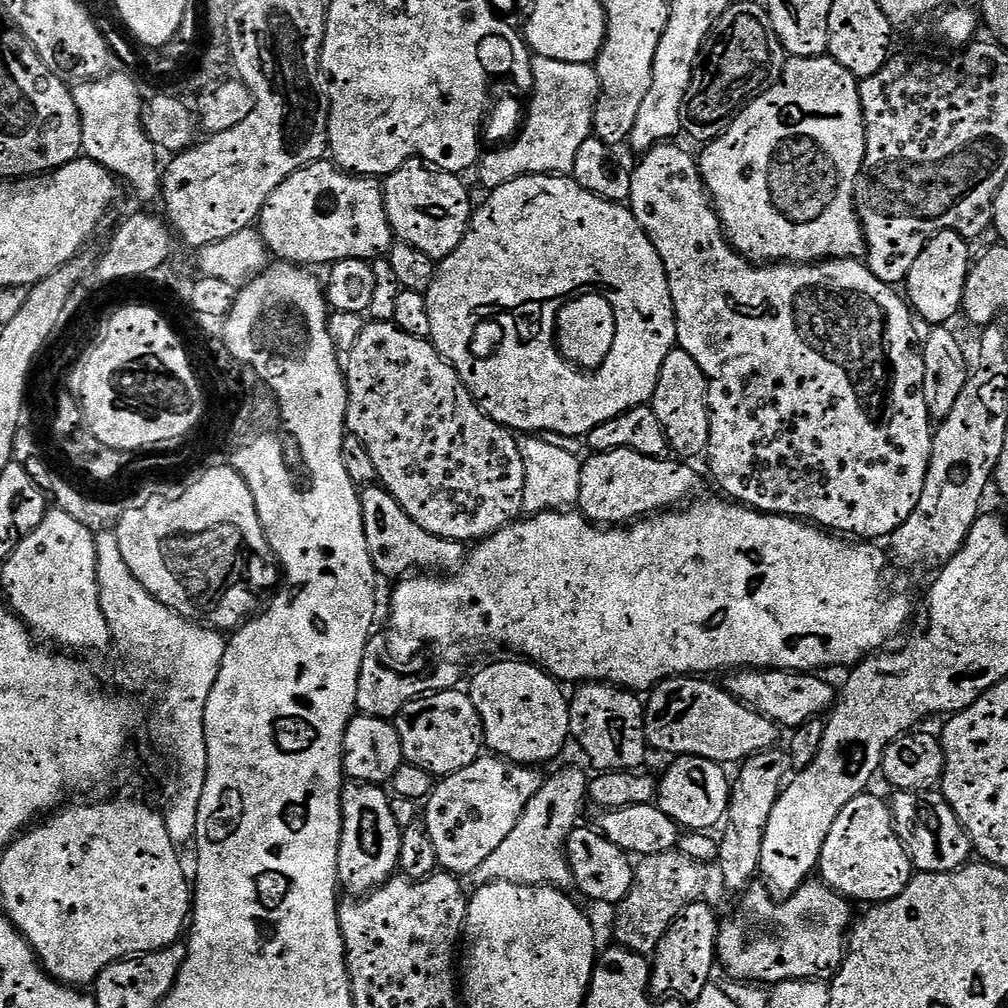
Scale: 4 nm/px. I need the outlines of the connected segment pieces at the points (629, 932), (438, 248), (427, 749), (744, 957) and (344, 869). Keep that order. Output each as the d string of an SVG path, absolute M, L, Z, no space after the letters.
M679 849L641 857L635 865L635 881L623 902L615 907L614 936L619 947L643 956L653 955L670 926L690 905L697 903L708 884L708 868L687 858Z
M416 162L383 177L384 205L395 239L422 250L422 254L437 262L458 250L474 211L468 188L460 180L463 179L457 173L442 172Z
M460 690L451 692L433 692L431 696L418 696L401 710L395 717L394 723L402 750L407 763L422 766L422 770L432 773L433 777L443 778L470 766L485 751L484 727L480 721L478 710L474 706L471 695L460 693Z
M808 880L799 888L798 891L785 895L781 904L776 904L776 899L773 893L760 882L753 883L744 893L739 897L740 905L737 906L736 912L732 912L728 917L723 917L720 920L720 933L716 939L716 959L719 967L724 967L725 972L736 982L755 982L761 986L775 986L786 982L787 980L824 980L831 977L840 969L840 963L844 961L846 949L850 943L850 929L854 924L854 915L852 916L853 905L850 903L849 897L840 895L839 892L834 891L829 884L822 883L818 880Z
M345 783L340 793L340 849L338 850L339 887L344 888L352 898L366 896L380 888L386 881L397 875L400 867L400 847L402 846L402 830L394 818L392 796L378 784Z

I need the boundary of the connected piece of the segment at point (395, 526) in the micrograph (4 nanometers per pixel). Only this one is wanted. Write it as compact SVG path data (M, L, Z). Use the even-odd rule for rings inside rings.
M383 486L363 489L360 505L366 534L366 546L370 550L372 564L381 577L404 578L417 570L448 568L455 570L466 559L466 548L459 540L443 540L418 526L405 514L402 506Z

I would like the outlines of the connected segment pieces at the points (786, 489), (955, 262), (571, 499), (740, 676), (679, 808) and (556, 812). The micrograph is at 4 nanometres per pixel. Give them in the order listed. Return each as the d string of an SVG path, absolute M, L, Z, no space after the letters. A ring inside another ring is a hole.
M665 142L655 144L650 151L643 153L637 160L640 161L637 162L636 168L633 167L631 169L632 181L630 182L630 194L628 195L627 203L631 207L634 218L640 223L642 230L650 238L654 250L658 250L658 258L662 258L662 266L666 270L666 278L670 282L670 294L672 295L674 310L676 311L676 343L679 348L686 350L686 354L690 354L690 358L694 358L694 362L698 362L702 374L708 380L708 421L710 422L710 438L708 439L706 457L708 456L708 464L712 467L712 472L716 475L716 480L720 483L721 490L724 491L721 493L723 493L727 499L737 504L755 508L758 512L767 512L769 516L794 516L798 520L811 522L821 529L831 530L836 534L847 534L849 537L859 538L864 542L880 542L883 536L884 539L891 537L892 533L900 529L902 522L906 522L906 518L910 518L910 514L914 514L914 506L918 506L918 498L922 494L926 470L928 469L928 463L932 457L932 437L934 435L934 424L926 410L926 398L922 394L924 353L918 347L916 328L912 325L914 316L910 311L909 305L906 303L905 297L901 295L901 293L899 296L899 294L896 293L899 291L897 291L895 287L884 284L868 269L867 263L861 262L856 258L851 260L825 260L823 262L809 262L807 264L772 262L767 266L761 266L759 263L746 259L745 256L741 256L740 253L728 243L728 238L724 235L723 228L720 227L720 216L716 213L715 207L710 203L708 187L705 186L704 180L700 176L700 166L695 155L691 156L686 149L679 148L676 142Z
M940 232L924 247L922 254L918 254L914 266L910 266L910 274L906 281L906 289L908 288L906 300L910 305L911 311L919 319L921 316L928 323L928 326L944 326L952 322L948 320L954 319L956 315L958 317L961 315L964 302L964 287L970 271L968 248L970 248L969 241L965 240L963 236L959 236L957 232Z
M524 434L517 439L516 445L522 454L522 470L524 471L525 513L568 510L579 501L582 460L560 444L563 443L553 442L540 434ZM551 442L556 444L551 444Z
M741 668L729 671L723 677L725 680L722 680L722 687L735 700L740 700L749 708L755 708L757 712L773 720L781 729L795 730L801 728L807 720L823 717L836 702L837 689L835 687L832 689L820 676L823 675L785 672L783 668L771 670Z
M678 756L658 780L658 807L684 830L712 830L728 814L730 776L713 760L697 756Z
M564 768L540 785L538 794L530 798L527 810L522 814L518 826L510 830L506 842L478 866L474 874L480 884L492 884L495 880L515 884L537 886L568 886L573 883L572 871L568 869L566 845L572 829L577 827L576 815L580 803L586 800L586 775L580 768Z

